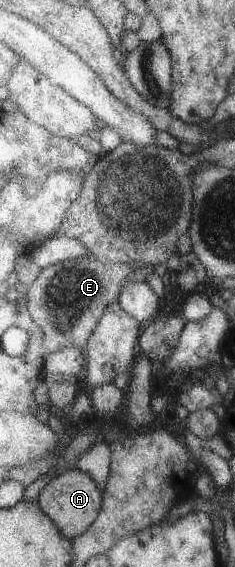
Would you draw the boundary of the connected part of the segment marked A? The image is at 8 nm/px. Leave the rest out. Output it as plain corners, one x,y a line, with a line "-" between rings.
72,467
54,477
41,491
39,505
57,522
61,531
74,540
97,521
105,506
105,493
97,480
85,470

